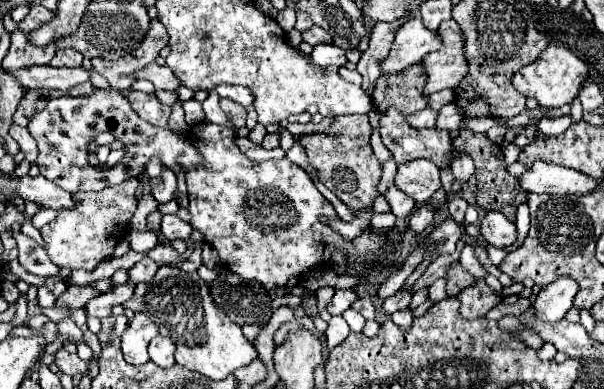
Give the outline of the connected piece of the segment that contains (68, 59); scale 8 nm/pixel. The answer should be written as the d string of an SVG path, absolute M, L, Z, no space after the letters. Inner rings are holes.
M64 48L64 50L58 50L56 56L52 58L52 66L60 68L60 66L68 66L68 68L76 68L76 66L82 66L82 54L76 52L74 48Z

